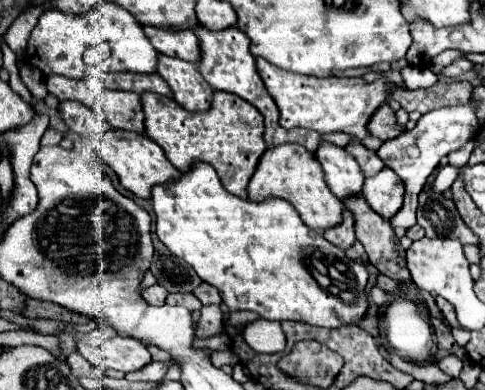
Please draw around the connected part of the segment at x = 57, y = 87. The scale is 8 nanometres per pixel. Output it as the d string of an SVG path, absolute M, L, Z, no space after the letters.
M51 75L47 77L47 91L53 93L59 101L79 101L83 105L91 105L93 97L87 93L87 87L79 79L69 79L63 75Z

